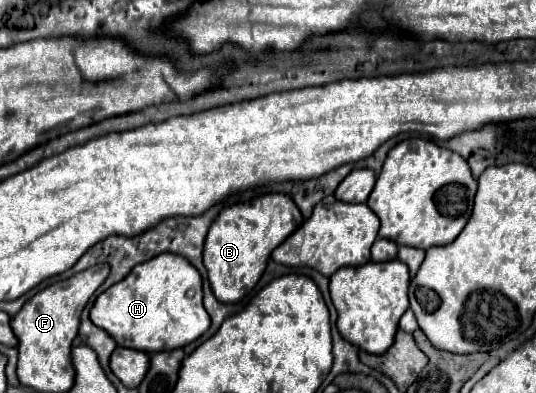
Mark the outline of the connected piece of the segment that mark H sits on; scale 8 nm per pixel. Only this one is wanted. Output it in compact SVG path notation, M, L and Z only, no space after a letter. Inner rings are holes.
M164 253L136 265L124 281L100 293L90 309L90 321L104 329L120 347L144 353L184 347L210 327L210 315L202 305L200 273L188 259L174 253Z

